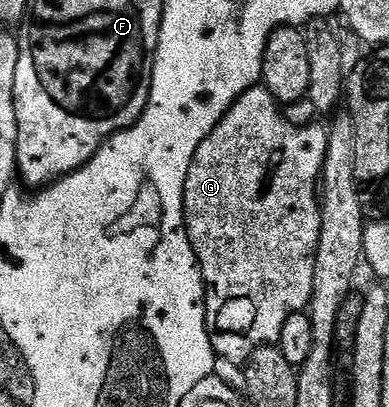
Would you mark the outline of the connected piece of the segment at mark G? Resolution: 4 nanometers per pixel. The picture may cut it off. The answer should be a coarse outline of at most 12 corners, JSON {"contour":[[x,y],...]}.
{"contour":[[265,86],[184,190],[214,355],[313,298],[329,138]]}

